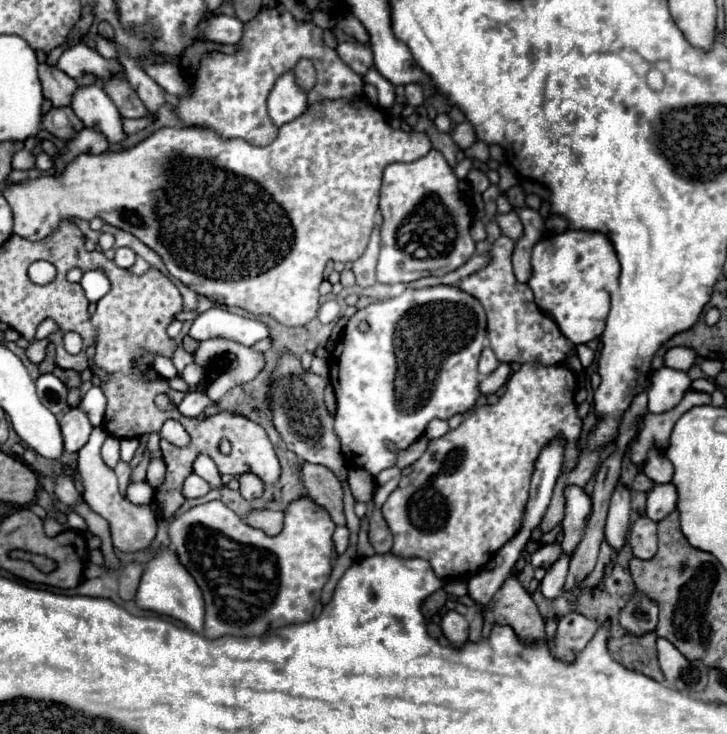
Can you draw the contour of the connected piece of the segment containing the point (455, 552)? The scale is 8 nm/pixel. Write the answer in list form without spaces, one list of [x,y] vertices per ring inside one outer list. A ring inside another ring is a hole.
[[[533,361],[533,363],[523,363],[519,367],[519,371],[515,371],[509,379],[507,379],[507,391],[505,395],[499,397],[499,401],[495,405],[483,405],[483,407],[477,407],[477,409],[471,409],[465,413],[465,419],[461,421],[461,425],[457,429],[451,429],[449,433],[445,433],[443,437],[439,439],[431,439],[425,453],[411,465],[411,473],[403,475],[401,481],[399,481],[399,487],[389,495],[389,499],[385,501],[383,505],[383,517],[393,533],[393,549],[391,553],[393,555],[401,555],[401,557],[421,557],[421,559],[427,559],[433,567],[433,571],[439,575],[439,577],[461,577],[461,575],[475,575],[479,573],[485,563],[495,555],[495,551],[499,551],[517,531],[519,531],[519,525],[521,525],[521,519],[523,519],[523,511],[525,511],[525,503],[527,503],[527,497],[529,497],[529,481],[531,481],[531,475],[533,475],[533,467],[535,467],[535,461],[537,461],[537,455],[541,453],[543,447],[549,445],[551,439],[557,439],[561,437],[565,443],[563,443],[563,467],[565,469],[573,469],[577,465],[577,459],[579,459],[579,437],[581,437],[581,429],[583,429],[583,421],[581,417],[577,415],[577,403],[575,403],[575,387],[577,387],[577,381],[575,381],[575,373],[569,369],[567,363],[559,363],[559,365],[541,365],[539,361]]]

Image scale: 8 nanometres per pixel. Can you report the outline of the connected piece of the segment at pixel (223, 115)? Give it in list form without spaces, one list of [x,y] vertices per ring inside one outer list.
[[[281,5],[275,9],[263,9],[255,19],[245,23],[243,39],[235,55],[211,51],[203,55],[195,85],[189,95],[181,97],[175,105],[179,119],[191,127],[207,127],[221,137],[241,137],[251,145],[269,145],[277,137],[277,127],[267,117],[267,95],[275,81],[303,57],[309,57],[317,69],[317,83],[307,93],[307,103],[321,103],[333,99],[353,101],[363,93],[363,79],[341,63],[335,49],[323,43],[323,29],[309,23],[299,23]]]

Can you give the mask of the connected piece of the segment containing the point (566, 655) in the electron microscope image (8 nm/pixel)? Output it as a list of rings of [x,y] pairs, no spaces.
[[[569,613],[569,615],[561,617],[557,635],[551,643],[553,655],[557,655],[559,659],[565,659],[565,661],[573,661],[575,653],[581,651],[591,641],[597,627],[599,627],[599,623],[595,619],[589,619],[581,613]]]

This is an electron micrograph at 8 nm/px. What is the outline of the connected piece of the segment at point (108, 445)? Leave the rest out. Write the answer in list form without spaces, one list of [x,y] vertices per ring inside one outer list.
[[[109,435],[109,437],[105,439],[105,443],[103,443],[103,447],[101,447],[101,457],[105,459],[105,463],[107,463],[111,469],[115,469],[117,461],[119,461],[119,439],[117,439],[117,437]]]

